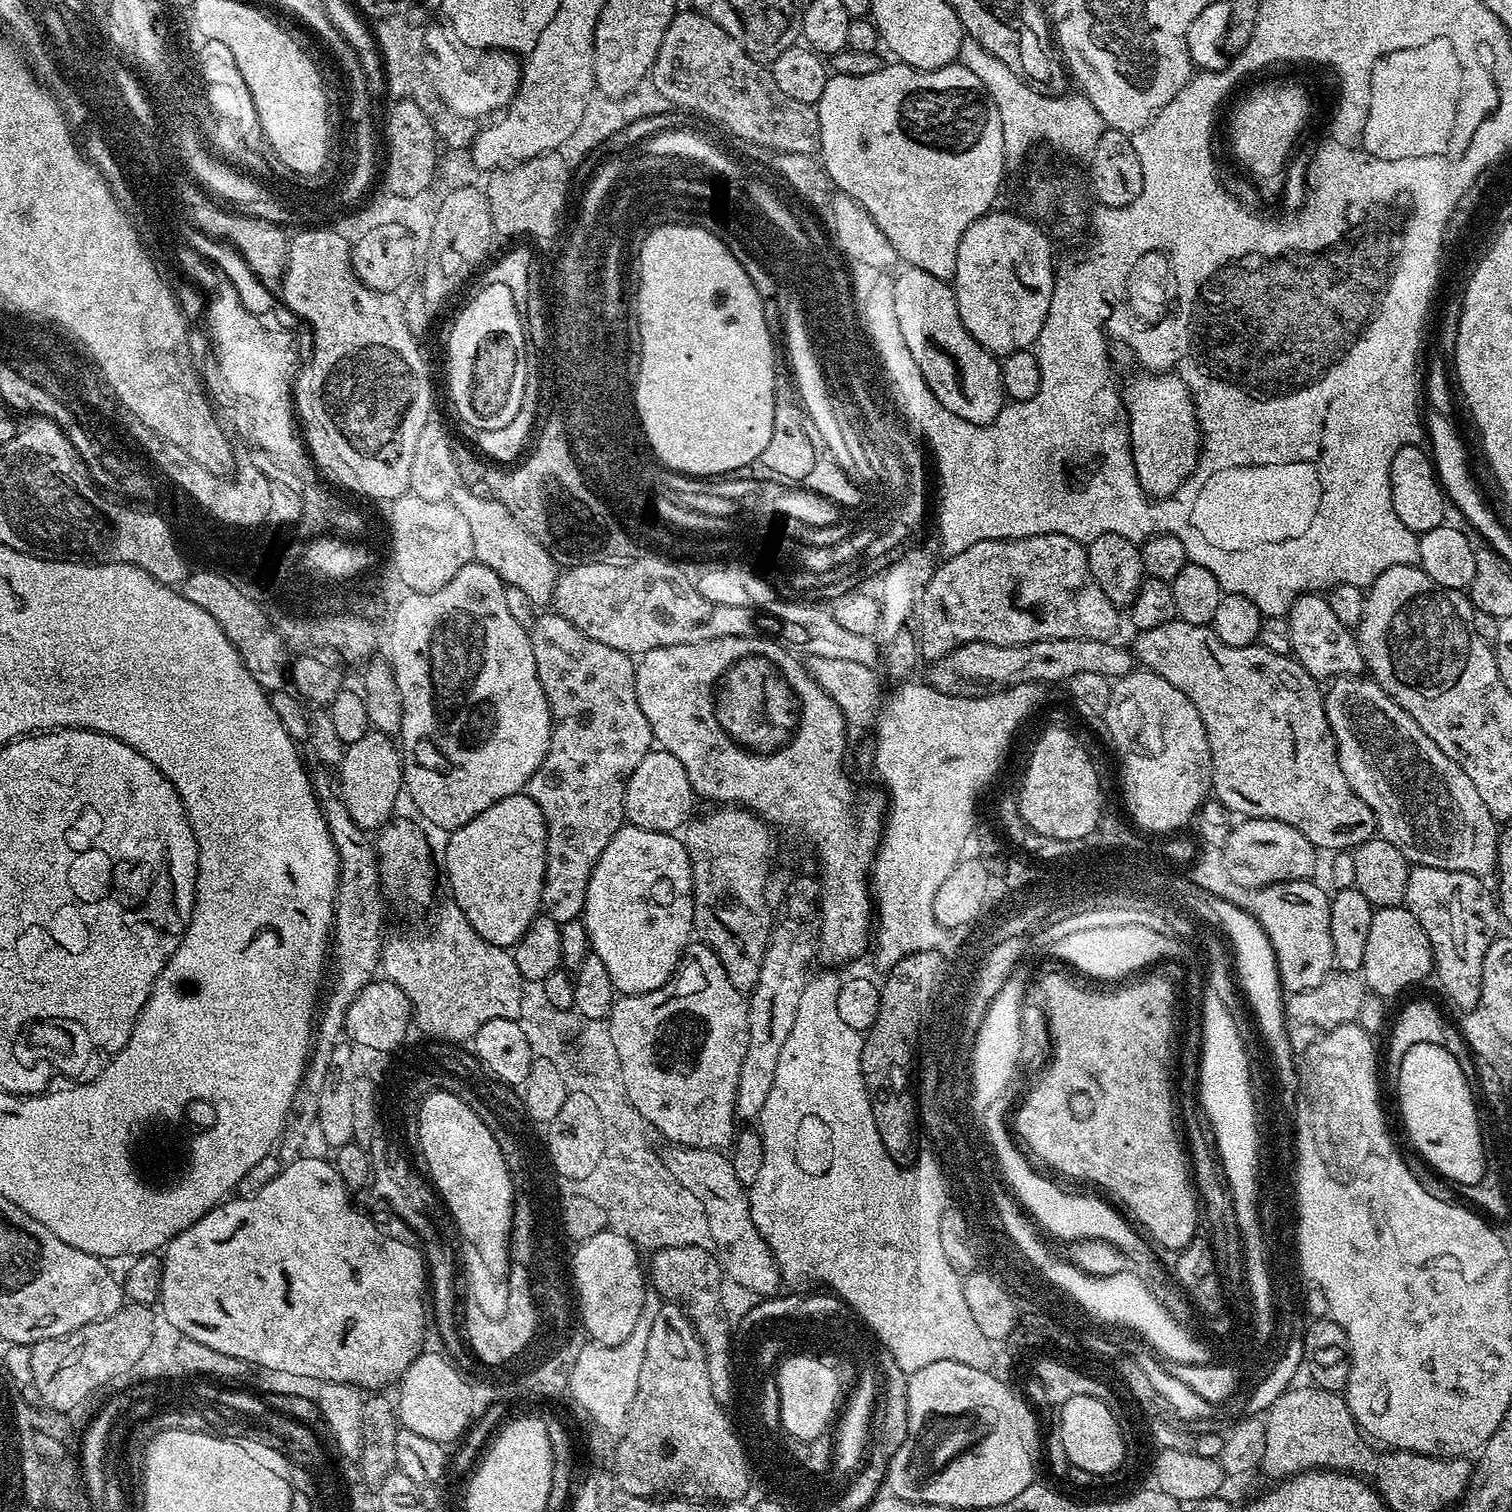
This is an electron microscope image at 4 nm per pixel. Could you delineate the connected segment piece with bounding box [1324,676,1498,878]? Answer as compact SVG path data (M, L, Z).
M1364 676L1337 677L1325 691L1324 709L1346 782L1371 808L1379 837L1390 842L1390 846L1398 846L1409 865L1458 870L1481 878L1496 868L1498 822L1490 810L1486 810L1486 802L1482 802L1478 790L1474 790L1474 782L1466 778L1466 770L1462 770L1458 762L1446 758L1446 754L1434 746L1426 730L1422 730L1422 726L1418 726L1418 722L1414 722L1414 718L1410 718L1410 714L1406 714L1406 710L1402 710L1402 706L1398 706L1375 680Z

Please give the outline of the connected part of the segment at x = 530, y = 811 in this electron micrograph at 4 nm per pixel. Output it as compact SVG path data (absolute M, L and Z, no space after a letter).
M517 794L510 798L502 798L502 802L494 802L494 806L486 806L486 810L482 810L482 814L478 814L478 818L466 822L466 826L451 829L449 836L452 837L449 838L448 845L444 848L444 868L442 864L442 872L443 875L444 872L448 875L448 884L452 887L452 892L450 892L451 899L455 900L458 907L462 910L462 914L466 914L470 926L474 926L474 930L478 930L478 934L482 934L482 938L486 938L486 942L490 942L499 948L511 949L520 941L522 934L526 934L530 922L534 922L534 918L541 915L542 912L540 899L542 898L542 886L544 885L546 838L548 837L542 810L527 794Z

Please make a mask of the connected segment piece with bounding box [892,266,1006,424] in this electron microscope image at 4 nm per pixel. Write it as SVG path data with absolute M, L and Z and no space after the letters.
M911 266L901 267L896 274L892 289L898 327L902 329L910 354L914 354L914 362L918 362L918 370L922 370L926 386L930 386L934 398L938 398L950 414L958 414L958 418L975 424L994 422L1006 403L1000 360L962 326L953 285Z

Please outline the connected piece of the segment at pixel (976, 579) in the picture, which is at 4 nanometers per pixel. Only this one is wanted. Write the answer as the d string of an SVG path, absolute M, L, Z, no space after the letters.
M1045 532L1038 536L1024 536L1020 540L974 542L974 546L966 546L962 554L954 554L943 562L945 564L935 565L928 585L919 589L914 604L914 631L919 641L919 655L925 661L940 660L958 646L970 642L1014 646L1054 638L1112 640L1120 628L1117 605L1102 594L1098 582L1094 582L1090 574L1087 547L1062 532Z

